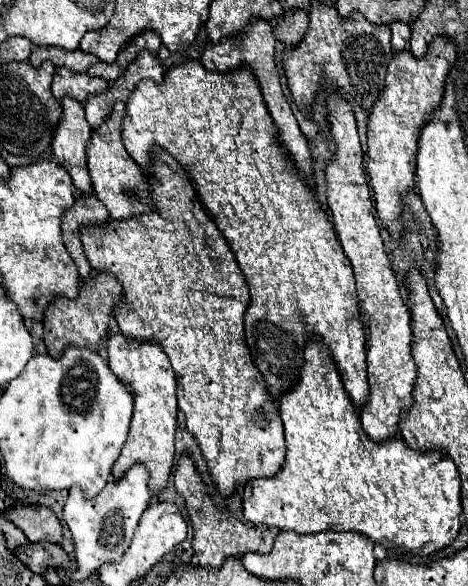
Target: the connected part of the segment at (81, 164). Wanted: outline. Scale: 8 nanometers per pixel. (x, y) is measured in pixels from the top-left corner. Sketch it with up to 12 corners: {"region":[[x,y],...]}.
{"region":[[67,96],[51,148],[79,192],[91,192],[83,106]]}

